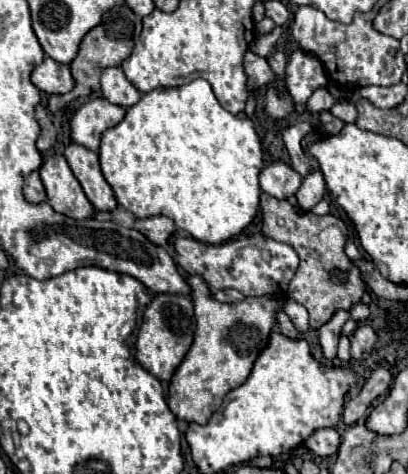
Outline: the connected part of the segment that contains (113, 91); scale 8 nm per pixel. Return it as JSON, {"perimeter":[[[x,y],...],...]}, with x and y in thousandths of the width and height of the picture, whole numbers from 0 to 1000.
{"perimeter":[[[265,141],[250,150],[250,200],[299,226],[324,226],[343,209],[343,192],[314,171],[294,141]]]}

